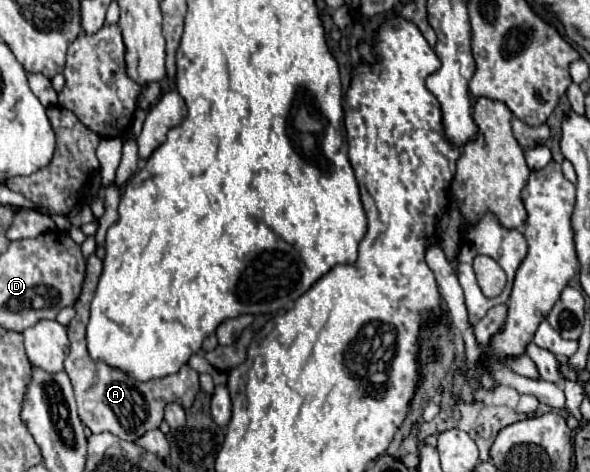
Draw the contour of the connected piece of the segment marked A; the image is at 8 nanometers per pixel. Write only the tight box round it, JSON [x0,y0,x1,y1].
[66,255,198,441]

